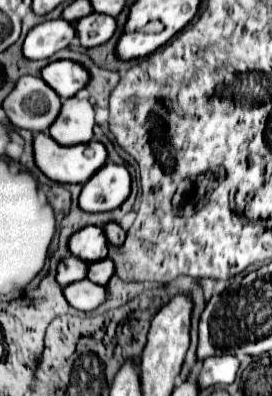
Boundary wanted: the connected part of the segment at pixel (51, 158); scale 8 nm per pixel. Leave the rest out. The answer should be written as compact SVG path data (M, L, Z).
M34 134L34 162L44 176L60 184L84 184L90 174L106 164L106 148L90 140L76 146L60 146L48 134Z

